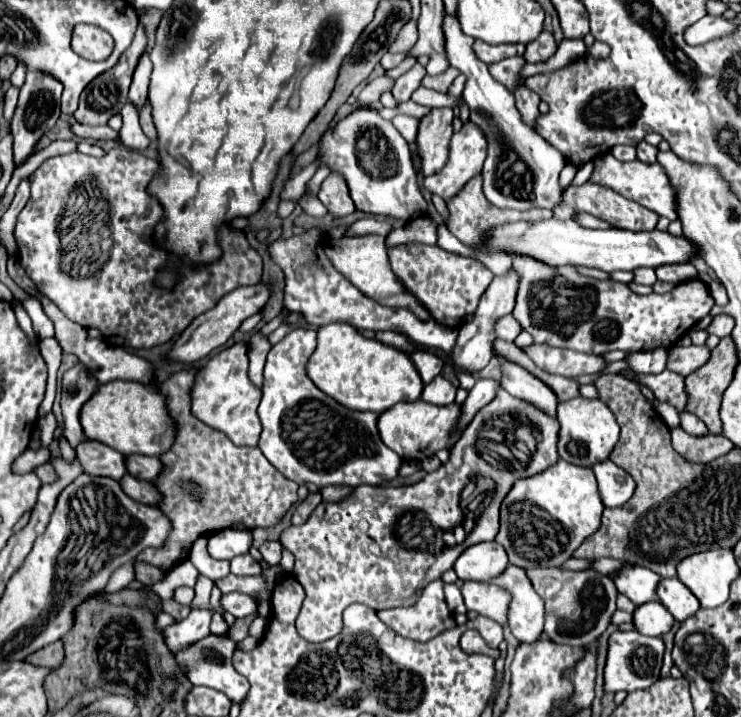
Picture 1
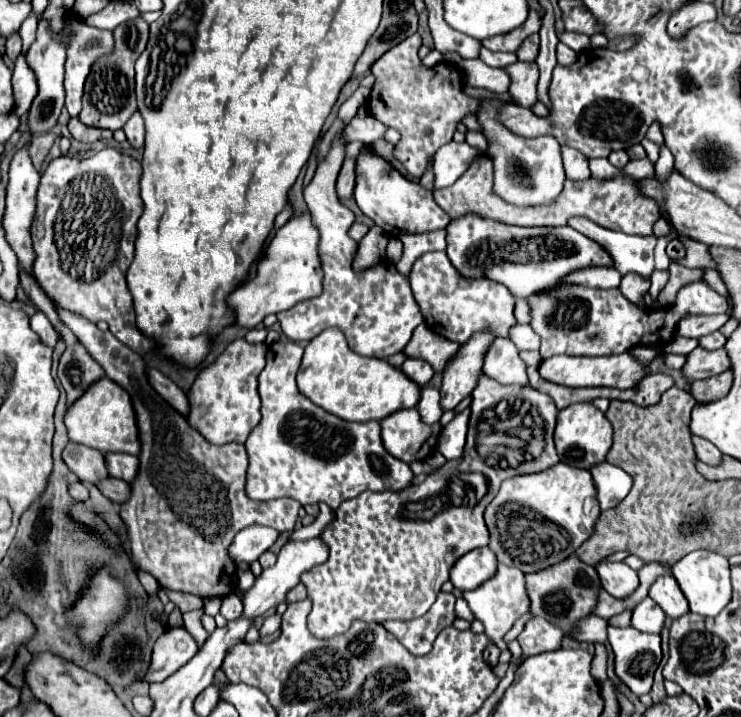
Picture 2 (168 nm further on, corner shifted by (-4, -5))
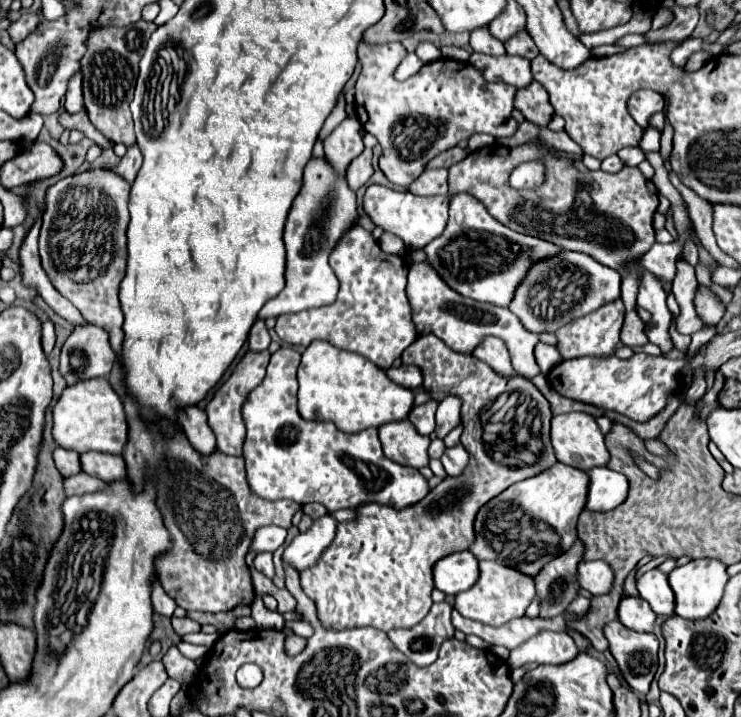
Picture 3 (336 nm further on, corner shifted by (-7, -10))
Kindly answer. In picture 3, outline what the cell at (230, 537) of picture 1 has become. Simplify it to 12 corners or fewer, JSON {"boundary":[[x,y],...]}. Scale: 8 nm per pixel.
{"boundary":[[263,526],[255,532],[249,552],[275,552],[287,530]]}

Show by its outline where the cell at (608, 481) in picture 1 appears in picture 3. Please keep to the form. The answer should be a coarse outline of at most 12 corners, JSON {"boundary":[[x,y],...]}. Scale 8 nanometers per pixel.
{"boundary":[[607,466],[589,472],[587,508],[607,512],[625,502],[629,482]]}

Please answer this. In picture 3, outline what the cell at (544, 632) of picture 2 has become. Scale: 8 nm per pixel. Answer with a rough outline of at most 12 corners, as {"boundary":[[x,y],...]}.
{"boundary":[[541,630],[507,664],[563,664],[579,654],[573,638]]}

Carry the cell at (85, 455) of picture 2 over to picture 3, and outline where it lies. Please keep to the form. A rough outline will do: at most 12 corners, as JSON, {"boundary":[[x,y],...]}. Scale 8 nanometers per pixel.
{"boundary":[[57,448],[55,466],[65,478],[83,472],[79,452]]}

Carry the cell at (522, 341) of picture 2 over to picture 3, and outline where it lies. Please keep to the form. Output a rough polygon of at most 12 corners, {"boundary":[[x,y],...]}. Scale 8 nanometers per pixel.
{"boundary":[[545,342],[535,346],[535,360],[541,374],[561,362],[557,348]]}

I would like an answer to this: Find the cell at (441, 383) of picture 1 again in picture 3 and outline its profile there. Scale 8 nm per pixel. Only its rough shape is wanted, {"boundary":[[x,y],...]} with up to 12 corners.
{"boundary":[[437,400],[415,406],[409,420],[419,434],[435,430]]}

